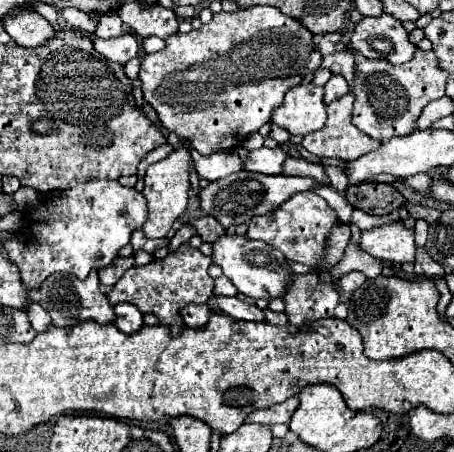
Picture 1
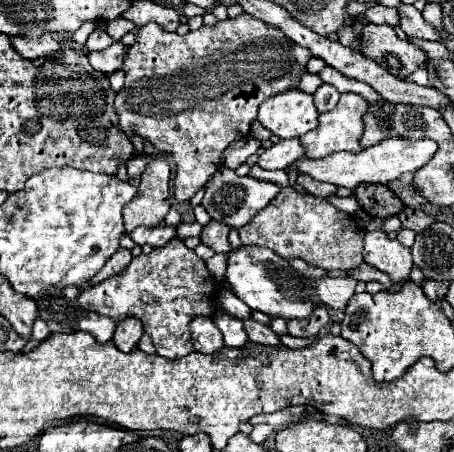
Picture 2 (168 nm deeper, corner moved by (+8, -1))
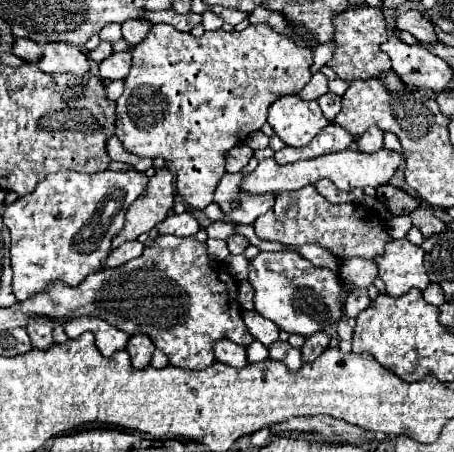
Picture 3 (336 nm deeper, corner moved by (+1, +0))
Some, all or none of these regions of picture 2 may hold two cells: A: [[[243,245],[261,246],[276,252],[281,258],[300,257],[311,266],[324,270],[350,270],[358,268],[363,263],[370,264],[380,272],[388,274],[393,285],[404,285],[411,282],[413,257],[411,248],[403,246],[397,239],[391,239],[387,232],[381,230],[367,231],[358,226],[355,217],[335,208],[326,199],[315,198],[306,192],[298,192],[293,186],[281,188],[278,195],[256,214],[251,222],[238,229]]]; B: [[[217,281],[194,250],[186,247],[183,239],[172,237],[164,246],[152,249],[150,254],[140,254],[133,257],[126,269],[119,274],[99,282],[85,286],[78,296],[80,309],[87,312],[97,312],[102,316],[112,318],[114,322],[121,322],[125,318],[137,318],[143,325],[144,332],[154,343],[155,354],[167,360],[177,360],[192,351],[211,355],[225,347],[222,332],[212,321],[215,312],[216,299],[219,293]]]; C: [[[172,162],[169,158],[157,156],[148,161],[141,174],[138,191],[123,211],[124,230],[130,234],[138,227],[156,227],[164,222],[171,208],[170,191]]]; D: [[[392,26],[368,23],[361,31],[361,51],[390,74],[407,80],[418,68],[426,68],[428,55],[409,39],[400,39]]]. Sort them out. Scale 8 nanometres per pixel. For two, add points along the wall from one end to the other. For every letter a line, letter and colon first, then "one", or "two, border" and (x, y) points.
A: two, border (365, 232), (362, 246), (362, 259), (364, 262)
B: two, border (210, 318), (196, 316), (189, 323), (194, 350)
C: one
D: one

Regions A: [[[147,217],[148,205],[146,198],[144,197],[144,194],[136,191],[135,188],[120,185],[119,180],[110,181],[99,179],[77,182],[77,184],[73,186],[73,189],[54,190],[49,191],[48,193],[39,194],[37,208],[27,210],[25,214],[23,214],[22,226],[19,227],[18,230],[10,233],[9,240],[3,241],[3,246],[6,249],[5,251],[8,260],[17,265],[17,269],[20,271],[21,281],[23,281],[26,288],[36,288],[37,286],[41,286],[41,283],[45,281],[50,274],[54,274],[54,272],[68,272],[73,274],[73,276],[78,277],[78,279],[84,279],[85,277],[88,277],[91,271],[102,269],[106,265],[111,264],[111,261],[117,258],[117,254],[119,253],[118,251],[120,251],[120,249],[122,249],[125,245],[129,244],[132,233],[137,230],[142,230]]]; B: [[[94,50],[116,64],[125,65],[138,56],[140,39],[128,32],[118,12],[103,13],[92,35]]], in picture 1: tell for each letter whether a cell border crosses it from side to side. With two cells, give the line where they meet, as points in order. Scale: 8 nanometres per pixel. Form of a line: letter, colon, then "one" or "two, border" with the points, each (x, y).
A: one
B: two, border (127, 31), (109, 38), (92, 37)

